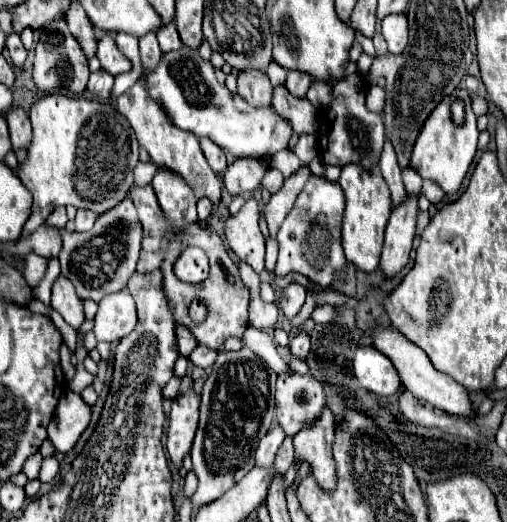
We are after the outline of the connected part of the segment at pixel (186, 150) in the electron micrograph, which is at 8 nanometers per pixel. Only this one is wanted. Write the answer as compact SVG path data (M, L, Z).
M145 72L125 94L117 98L117 110L129 120L131 128L137 134L139 146L149 152L151 160L157 166L177 172L179 176L185 178L185 182L191 186L197 198L209 198L213 202L213 208L217 206L217 202L221 200L221 182L217 174L213 174L213 170L209 168L197 136L193 136L193 132L185 132L175 124L171 124L169 116L165 116L165 108L159 108L159 104L155 104L149 92L145 92Z

